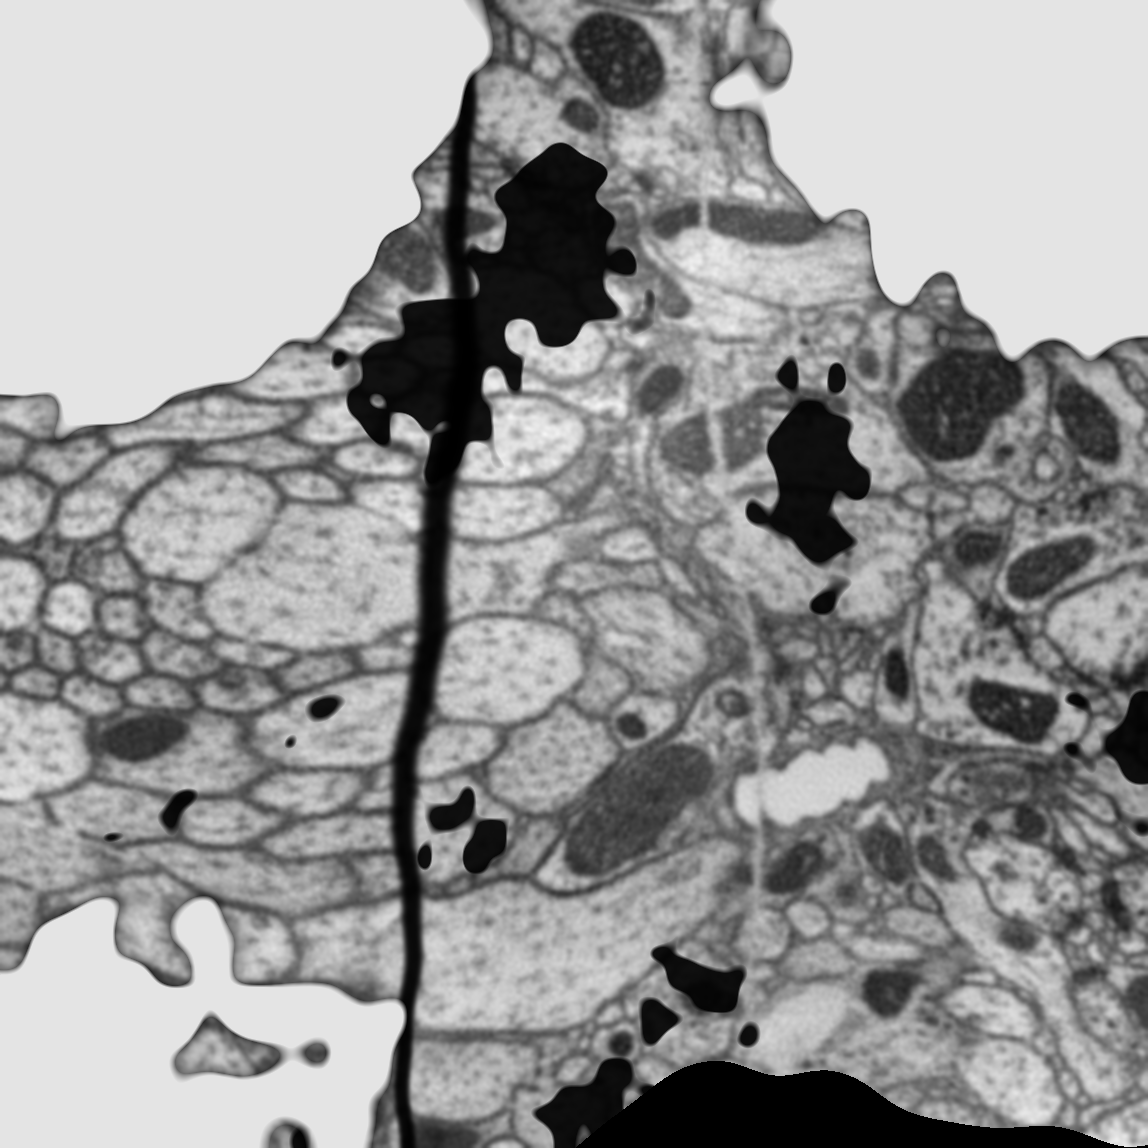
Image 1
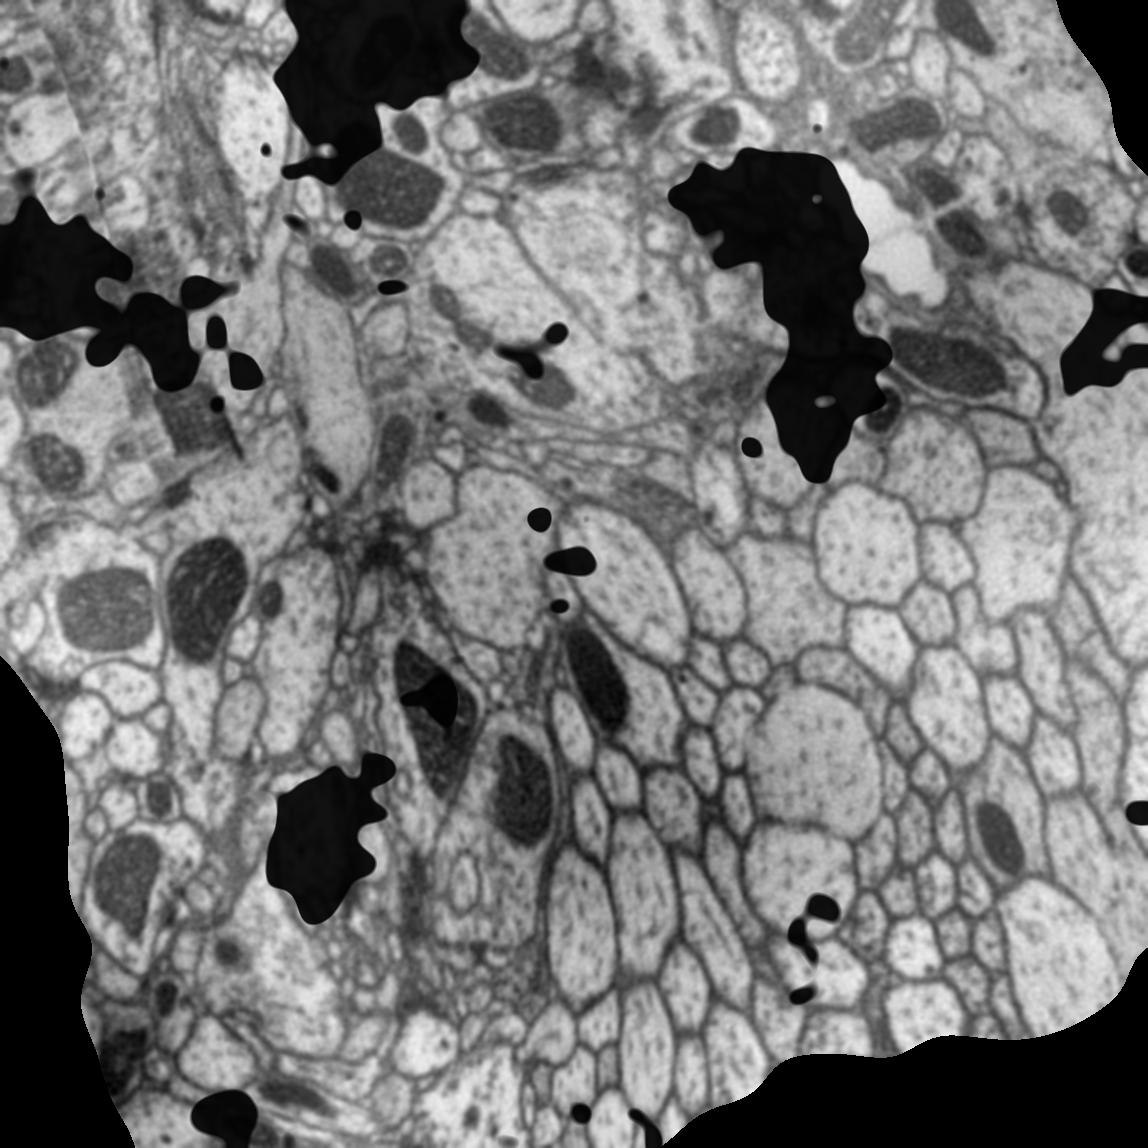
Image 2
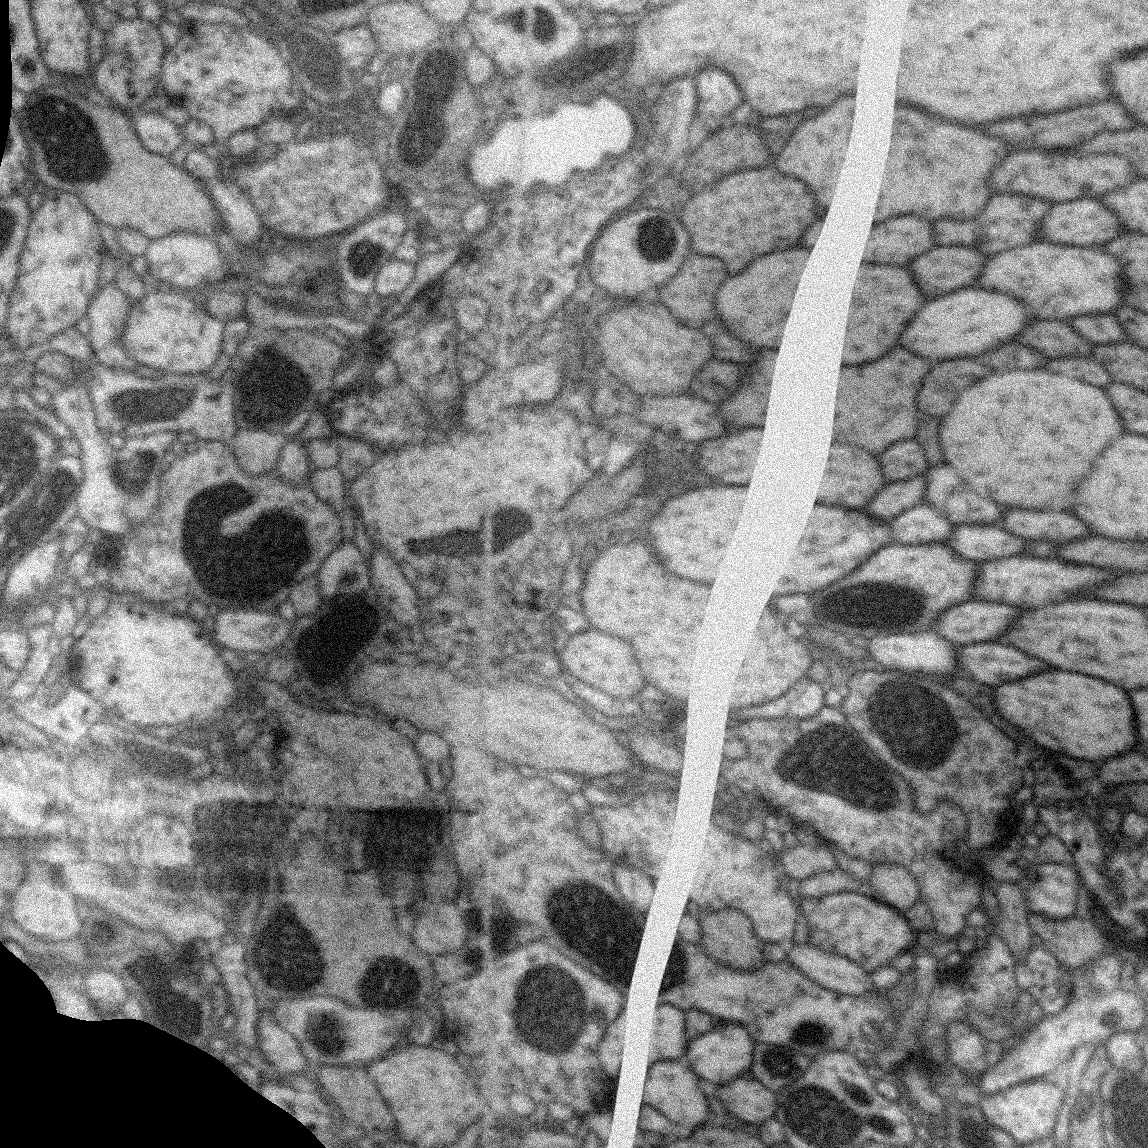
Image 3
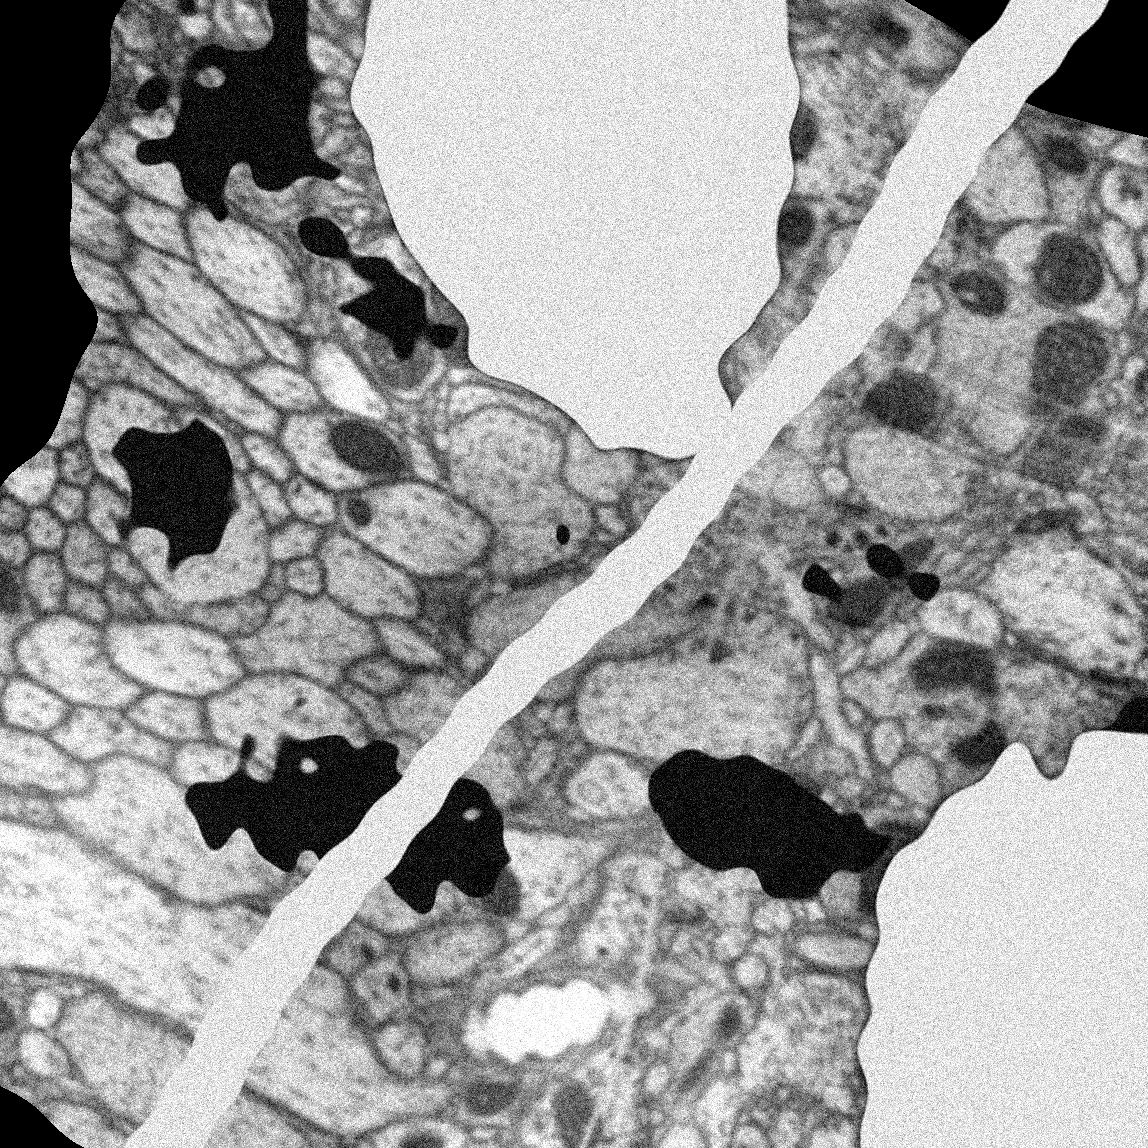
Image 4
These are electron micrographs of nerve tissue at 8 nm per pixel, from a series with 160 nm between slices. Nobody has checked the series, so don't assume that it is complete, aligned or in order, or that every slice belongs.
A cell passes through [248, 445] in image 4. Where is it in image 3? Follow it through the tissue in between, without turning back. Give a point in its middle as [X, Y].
[985, 542]

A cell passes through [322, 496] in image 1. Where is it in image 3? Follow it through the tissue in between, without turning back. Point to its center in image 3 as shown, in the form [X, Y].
[1039, 524]

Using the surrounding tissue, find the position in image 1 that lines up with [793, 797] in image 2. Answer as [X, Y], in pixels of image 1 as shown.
[266, 539]

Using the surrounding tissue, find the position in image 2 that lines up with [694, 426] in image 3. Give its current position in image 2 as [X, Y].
[728, 545]

